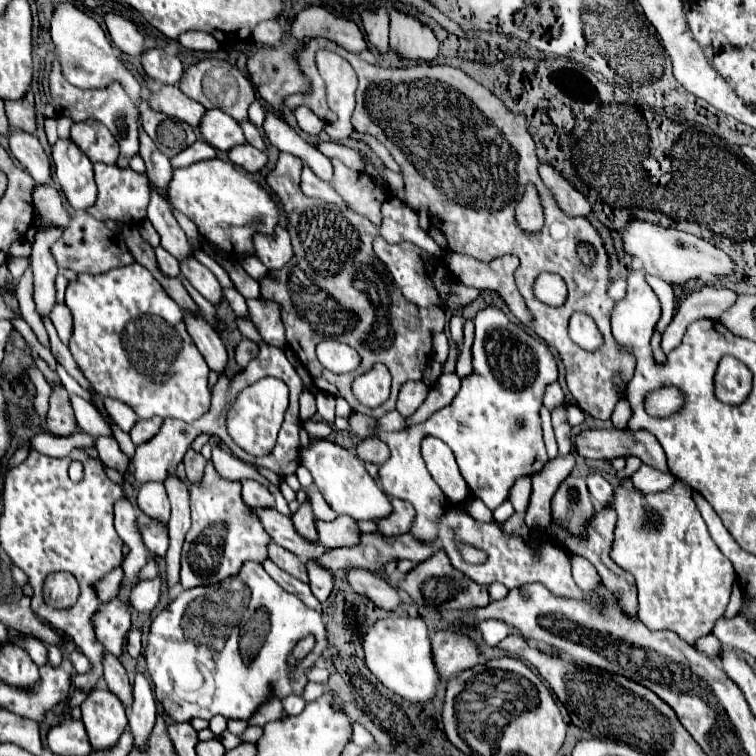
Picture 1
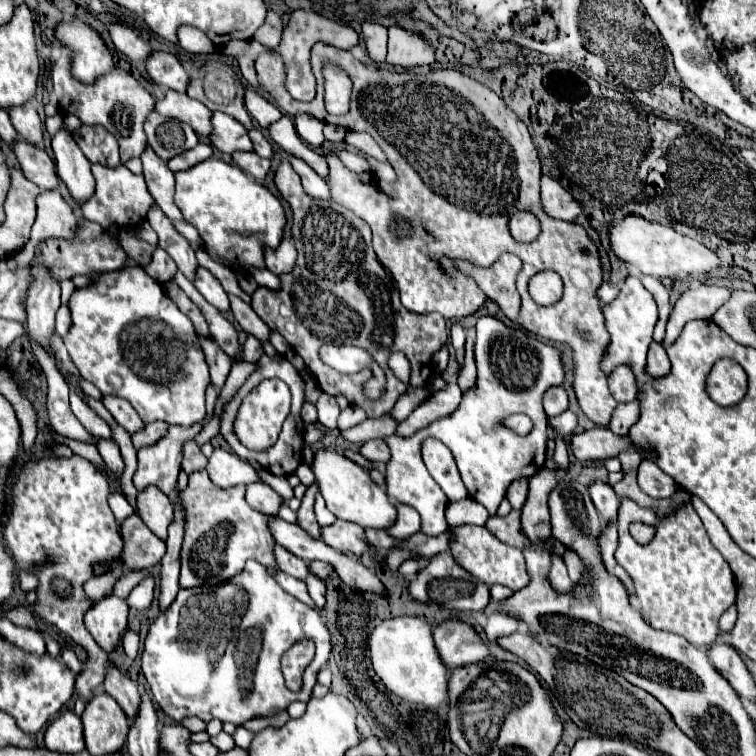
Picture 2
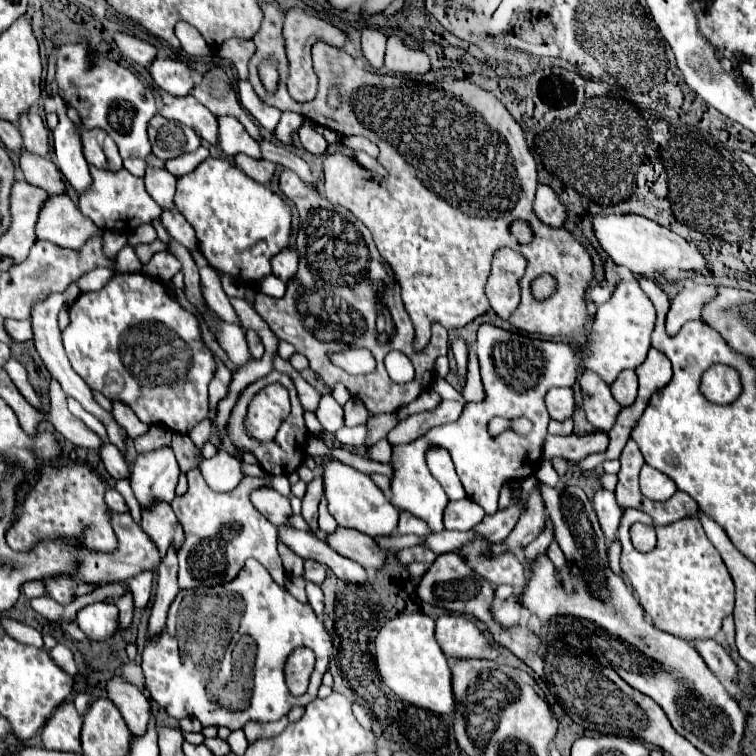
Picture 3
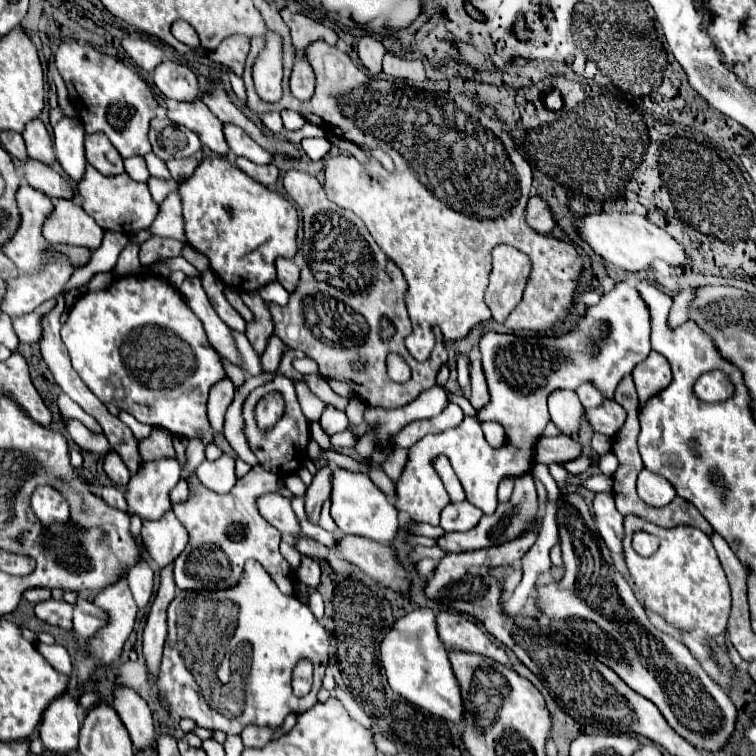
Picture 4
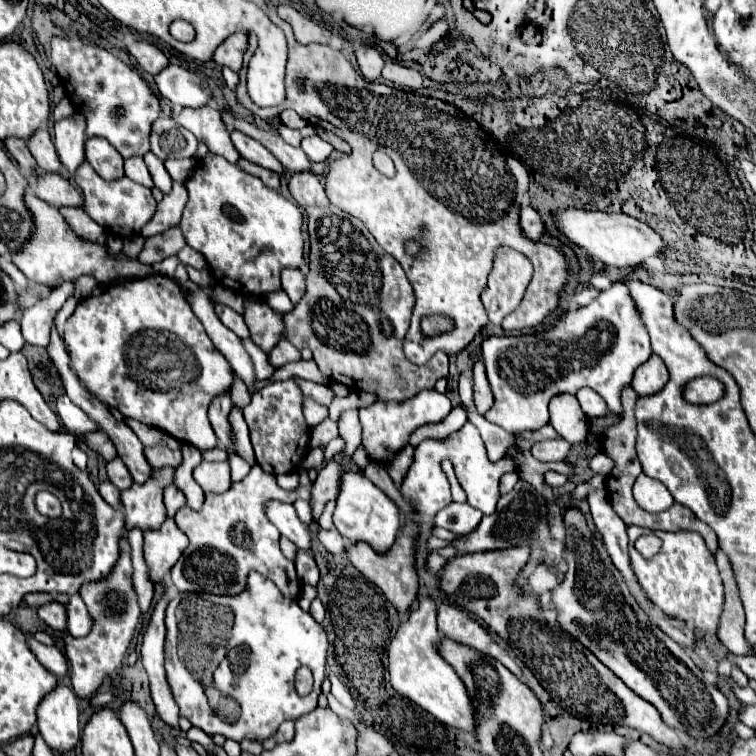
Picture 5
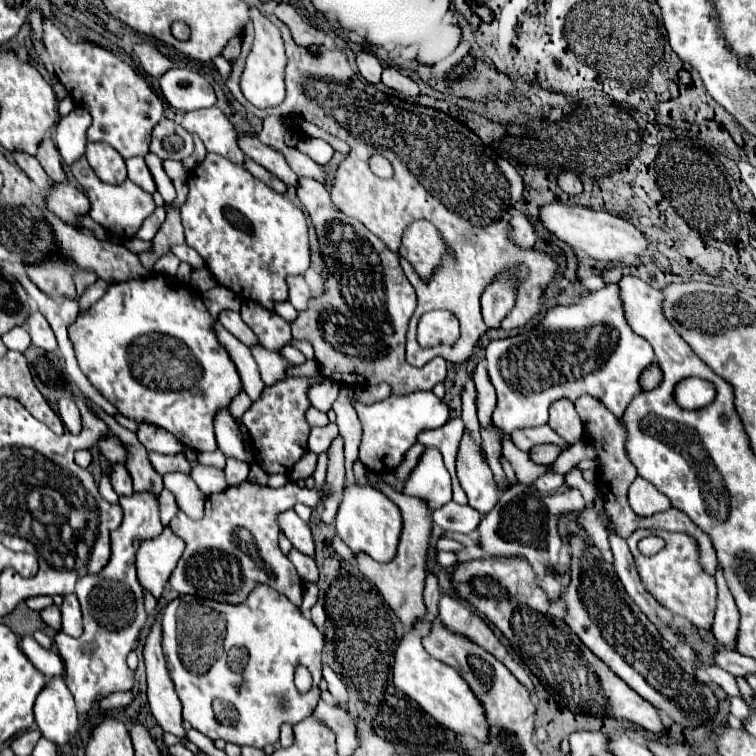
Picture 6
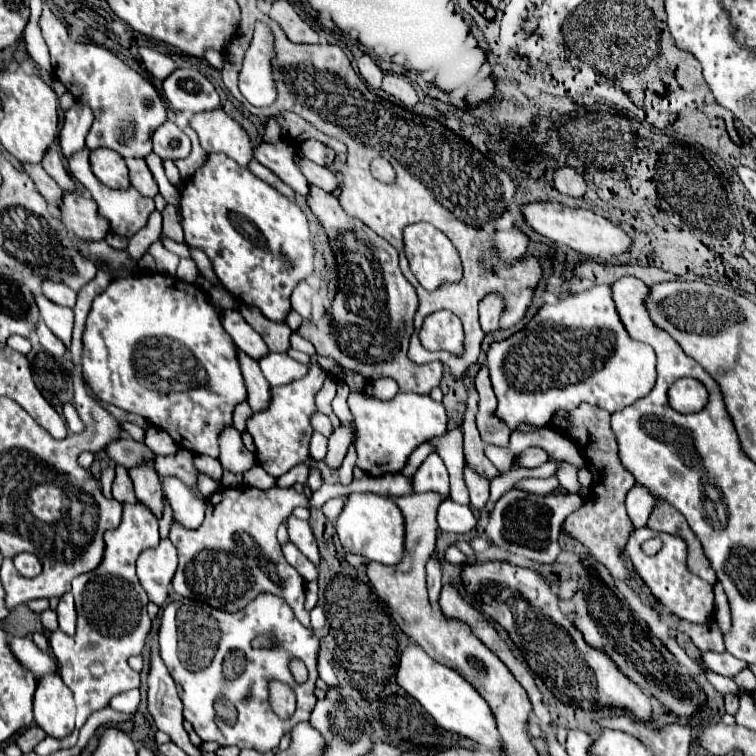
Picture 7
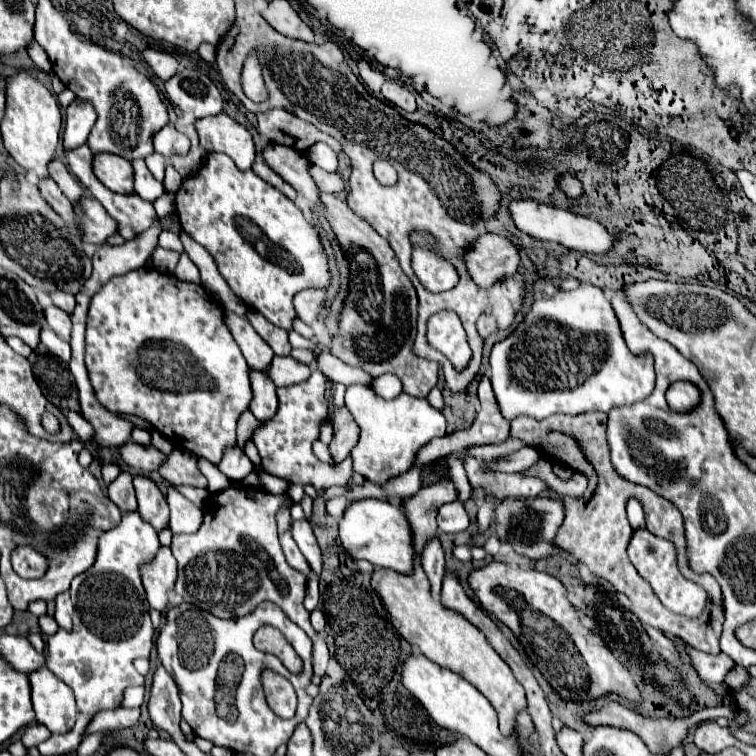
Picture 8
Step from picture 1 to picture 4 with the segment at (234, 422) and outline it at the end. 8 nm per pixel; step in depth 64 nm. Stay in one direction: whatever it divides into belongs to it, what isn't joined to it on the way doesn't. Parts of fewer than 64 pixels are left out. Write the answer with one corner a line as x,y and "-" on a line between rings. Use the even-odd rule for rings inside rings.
268,394
255,408
255,419
260,428
272,428
276,418
284,414
284,402
280,394

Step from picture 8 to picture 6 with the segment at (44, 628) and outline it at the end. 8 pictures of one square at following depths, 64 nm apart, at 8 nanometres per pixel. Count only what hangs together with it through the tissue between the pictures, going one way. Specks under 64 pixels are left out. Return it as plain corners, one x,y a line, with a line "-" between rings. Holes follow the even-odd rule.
48,606
48,608
44,608
40,614
42,614
42,620
44,620
50,628
60,630
60,610
58,610
56,606

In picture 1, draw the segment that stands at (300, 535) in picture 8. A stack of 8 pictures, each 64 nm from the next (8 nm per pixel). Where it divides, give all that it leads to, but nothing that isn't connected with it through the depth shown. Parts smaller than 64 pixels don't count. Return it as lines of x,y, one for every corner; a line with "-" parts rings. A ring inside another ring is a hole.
256,480
242,482
242,498
246,504
250,504
250,508
274,508
272,492

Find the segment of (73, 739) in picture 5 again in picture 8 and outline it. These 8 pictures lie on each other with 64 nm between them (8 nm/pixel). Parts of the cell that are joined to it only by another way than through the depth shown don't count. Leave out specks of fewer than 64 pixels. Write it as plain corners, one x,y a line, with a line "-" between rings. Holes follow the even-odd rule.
48,668
28,674
32,686
32,704
36,720
54,734
72,730
76,718
76,704
70,686
58,680

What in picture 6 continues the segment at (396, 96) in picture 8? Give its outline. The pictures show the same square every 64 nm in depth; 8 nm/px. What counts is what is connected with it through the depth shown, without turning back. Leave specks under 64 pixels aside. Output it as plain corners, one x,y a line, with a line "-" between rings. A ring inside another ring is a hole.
386,68
382,74
382,82
392,88
398,90
400,94
404,94
406,98
416,98
418,96
418,84
414,80
410,80
408,76
404,76
400,70
396,68

